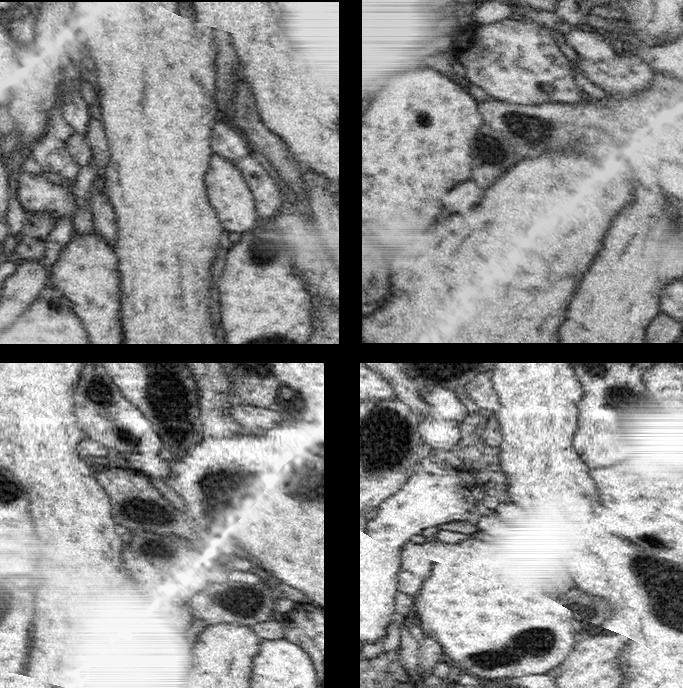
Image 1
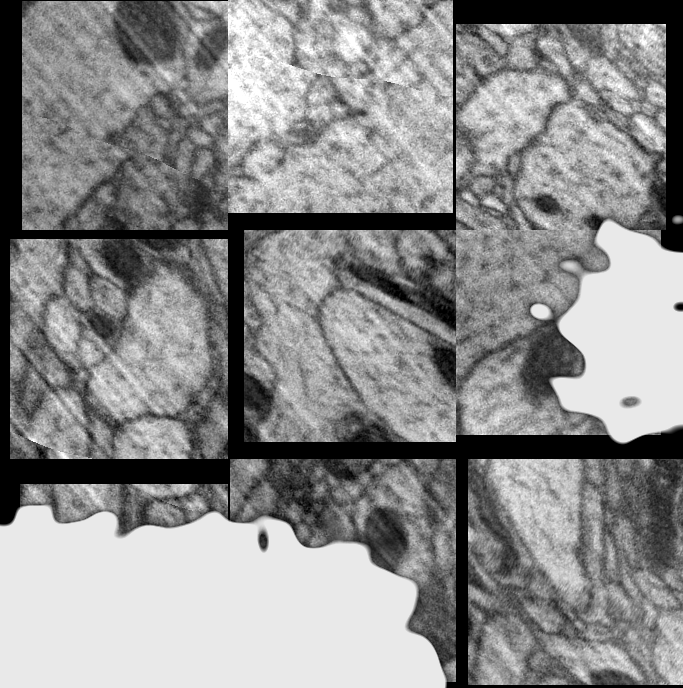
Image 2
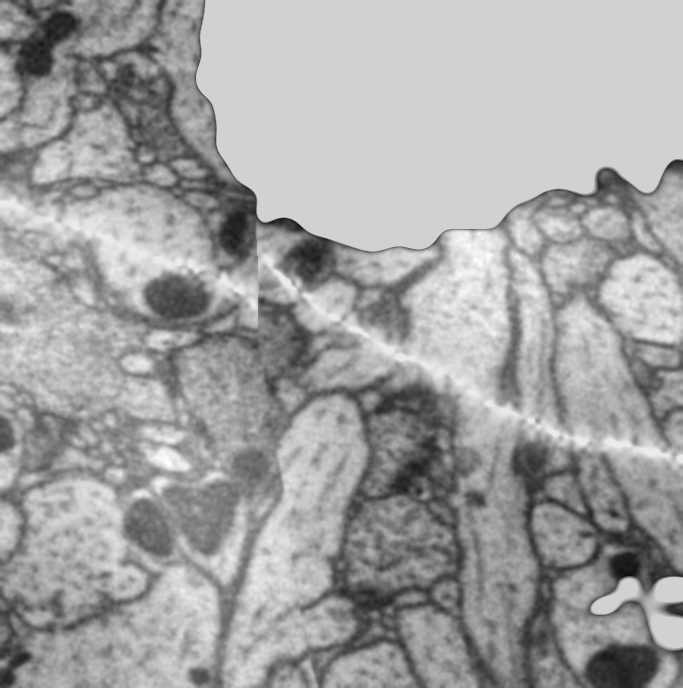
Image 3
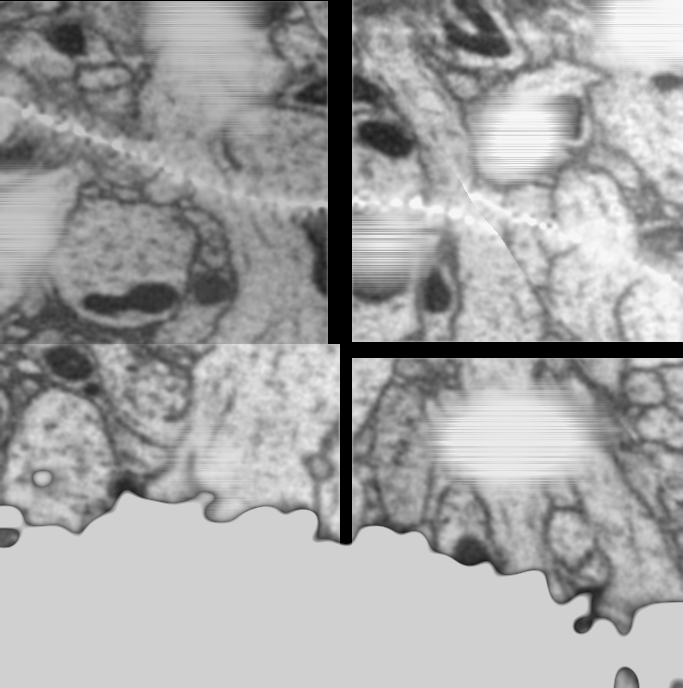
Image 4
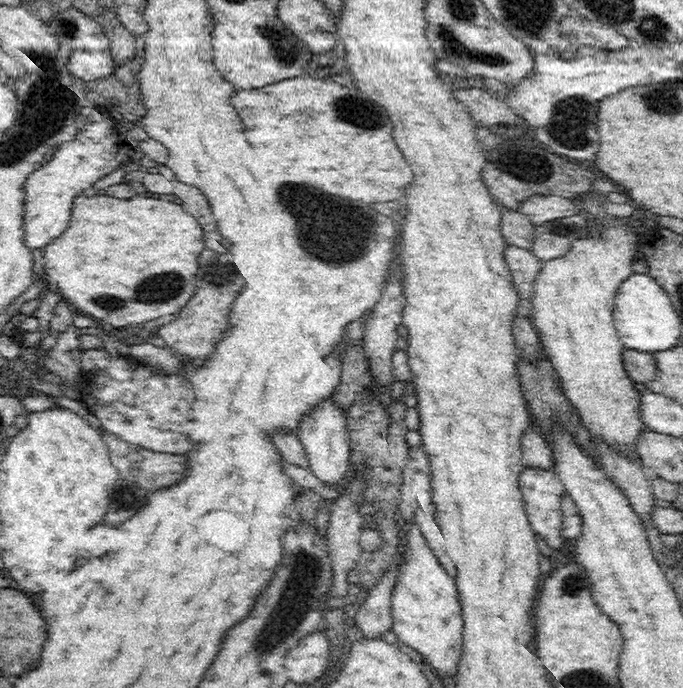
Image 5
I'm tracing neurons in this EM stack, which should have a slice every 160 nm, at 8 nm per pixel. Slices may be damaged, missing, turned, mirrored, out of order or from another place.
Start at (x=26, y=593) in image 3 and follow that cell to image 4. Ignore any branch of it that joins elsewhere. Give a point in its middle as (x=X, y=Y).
(x=60, y=461)

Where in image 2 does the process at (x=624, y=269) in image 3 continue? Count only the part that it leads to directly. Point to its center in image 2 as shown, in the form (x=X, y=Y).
(x=153, y=450)

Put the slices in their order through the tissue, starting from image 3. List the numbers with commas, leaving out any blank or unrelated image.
3, 1, 5, 4, 2

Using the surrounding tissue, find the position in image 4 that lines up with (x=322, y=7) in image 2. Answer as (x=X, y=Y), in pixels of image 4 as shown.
(x=116, y=361)

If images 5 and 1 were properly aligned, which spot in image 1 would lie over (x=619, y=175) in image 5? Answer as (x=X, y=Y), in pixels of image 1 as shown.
(x=261, y=544)

